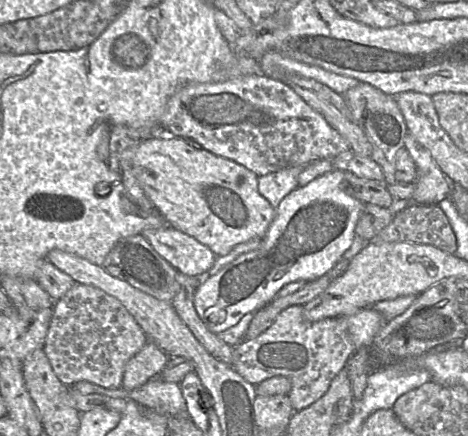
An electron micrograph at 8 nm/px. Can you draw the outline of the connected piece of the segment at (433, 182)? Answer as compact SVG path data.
M409 133L404 138L404 147L417 169L413 182L415 186L413 203L438 204L443 199L449 198L452 183L437 166L430 152Z

